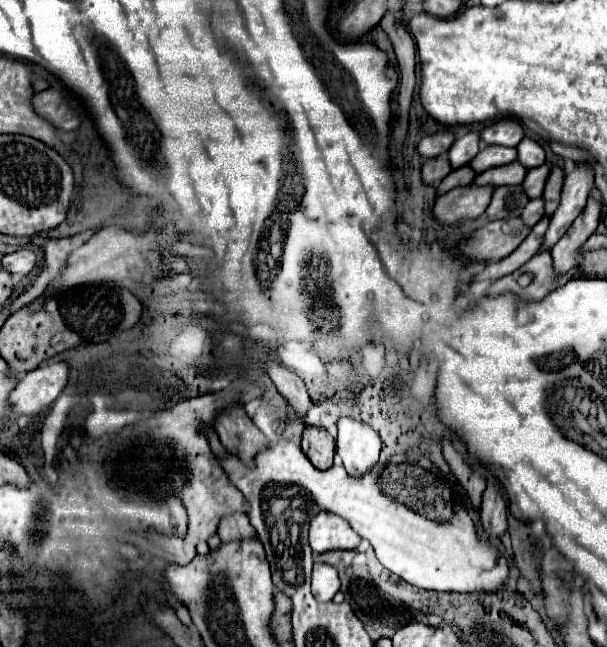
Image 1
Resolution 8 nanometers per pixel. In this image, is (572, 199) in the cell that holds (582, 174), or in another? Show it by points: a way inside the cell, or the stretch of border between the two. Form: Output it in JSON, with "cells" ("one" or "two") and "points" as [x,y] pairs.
{"cells":"one","points":[[570,197]]}

